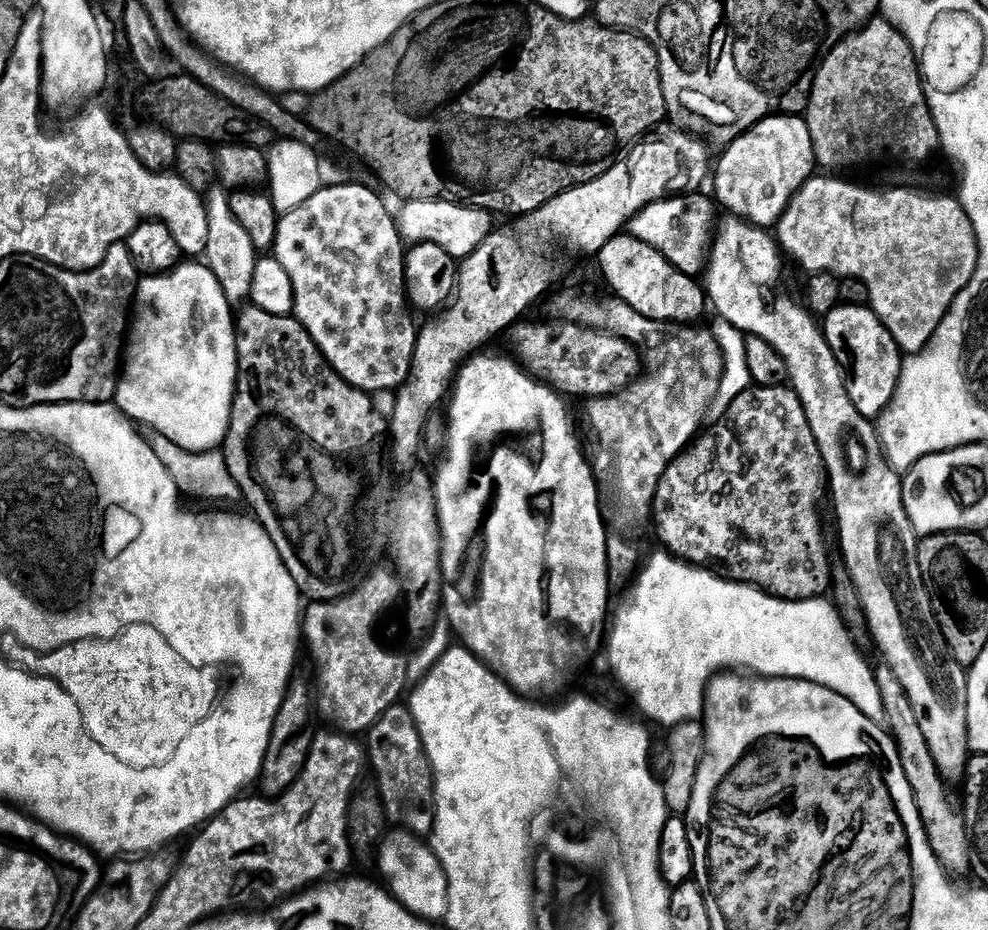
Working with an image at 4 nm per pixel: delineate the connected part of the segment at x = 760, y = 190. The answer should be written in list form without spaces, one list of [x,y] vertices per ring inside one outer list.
[[[796,114],[767,116],[725,148],[728,149],[721,154],[720,160],[718,156],[714,166],[715,199],[719,207],[729,208],[729,213],[757,225],[779,225],[788,203],[795,198],[800,187],[812,179],[817,167],[807,119]]]

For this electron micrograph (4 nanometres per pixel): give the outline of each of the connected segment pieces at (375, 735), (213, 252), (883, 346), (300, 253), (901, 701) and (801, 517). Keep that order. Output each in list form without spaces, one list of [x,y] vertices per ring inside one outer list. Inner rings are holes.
[[[397,706],[378,718],[376,725],[366,733],[366,756],[370,761],[370,772],[376,775],[374,784],[389,821],[403,831],[427,837],[436,821],[436,782],[432,779],[432,767],[422,746],[411,707]]]
[[[223,186],[209,188],[206,193],[206,207],[210,235],[206,238],[203,259],[206,261],[208,269],[214,274],[214,278],[218,278],[228,303],[233,306],[243,305],[252,295],[254,266],[258,259],[258,249],[250,240],[246,226],[242,226],[242,222],[234,214],[229,189]]]
[[[841,303],[828,316],[823,317],[822,327],[828,345],[840,359],[840,367],[846,373],[848,393],[854,406],[863,416],[880,418],[895,401],[896,390],[900,386],[900,377],[904,371],[905,357],[887,326],[880,321],[871,307],[861,304]]]
[[[335,184],[332,187],[322,187],[319,192],[313,194],[308,201],[302,202],[297,209],[290,210],[289,213],[280,216],[280,225],[274,245],[274,259],[290,274],[290,282],[294,286],[294,315],[302,322],[302,326],[314,338],[318,350],[330,362],[330,366],[350,386],[361,388],[363,392],[369,394],[378,391],[390,391],[399,389],[409,383],[412,375],[412,359],[416,354],[416,337],[418,335],[418,324],[412,321],[412,316],[408,313],[410,301],[406,291],[406,281],[404,279],[404,262],[406,259],[406,241],[400,234],[400,225],[397,217],[386,210],[383,205],[383,195],[372,188],[367,188],[364,184]]]
[[[886,662],[875,669],[878,682],[878,694],[882,694],[882,706],[888,718],[887,727],[891,730],[900,749],[902,770],[906,770],[906,778],[910,782],[910,790],[914,794],[914,802],[920,811],[924,829],[928,835],[930,846],[938,858],[944,871],[953,877],[969,875],[972,872],[972,839],[968,837],[968,827],[964,821],[963,811],[952,801],[948,793],[946,777],[941,772],[930,752],[926,734],[922,734],[922,726],[918,724],[918,714],[914,714],[914,706],[898,680],[898,674]]]
[[[753,386],[732,403],[730,415],[732,415],[732,425],[729,428],[722,429],[717,436],[706,437],[700,445],[696,444],[692,449],[680,453],[665,471],[654,501],[656,528],[660,531],[661,542],[664,543],[661,545],[674,556],[687,560],[689,564],[715,566],[725,577],[739,580],[741,584],[754,584],[763,592],[769,592],[780,600],[815,600],[823,597],[827,593],[824,591],[832,584],[832,564],[828,561],[828,548],[824,545],[824,528],[820,525],[820,499],[824,494],[826,496],[826,469],[802,402],[788,386],[783,388]]]

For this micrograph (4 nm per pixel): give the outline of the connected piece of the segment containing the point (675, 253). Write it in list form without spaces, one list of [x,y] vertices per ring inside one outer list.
[[[681,194],[654,202],[642,209],[630,225],[630,235],[646,242],[646,246],[654,246],[682,274],[693,278],[705,271],[718,224],[717,205],[700,195],[704,194]]]

